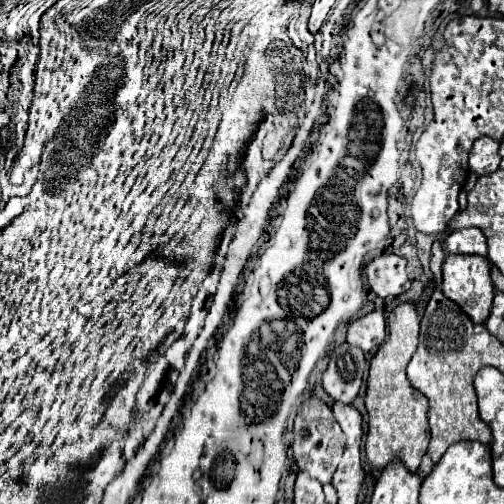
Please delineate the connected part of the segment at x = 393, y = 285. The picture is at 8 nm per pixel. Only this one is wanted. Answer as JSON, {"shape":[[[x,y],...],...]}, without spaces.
{"shape":[[[378,256],[366,266],[368,284],[380,298],[396,298],[410,290],[410,278],[406,274],[406,260],[402,256]]]}

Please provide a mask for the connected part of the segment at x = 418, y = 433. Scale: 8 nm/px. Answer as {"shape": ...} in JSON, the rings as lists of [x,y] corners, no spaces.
{"shape":[[[402,302],[388,314],[388,336],[370,360],[368,384],[366,384],[366,412],[368,412],[368,434],[366,434],[366,462],[374,470],[384,470],[392,460],[400,460],[408,472],[416,472],[426,446],[430,442],[430,428],[426,422],[426,398],[418,394],[406,378],[406,362],[418,348],[420,318],[414,304]]]}

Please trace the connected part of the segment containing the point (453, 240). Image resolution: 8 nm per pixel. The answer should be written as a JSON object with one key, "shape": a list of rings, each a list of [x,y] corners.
{"shape":[[[462,228],[442,242],[444,254],[480,254],[486,256],[486,238],[478,228]]]}

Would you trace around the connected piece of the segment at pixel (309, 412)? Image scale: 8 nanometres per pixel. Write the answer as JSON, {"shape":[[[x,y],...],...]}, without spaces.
{"shape":[[[312,396],[306,398],[300,408],[298,414],[294,418],[294,458],[300,470],[306,470],[312,478],[316,478],[320,484],[328,484],[332,480],[332,474],[336,472],[338,464],[340,464],[340,456],[344,450],[344,432],[338,426],[338,422],[332,416],[330,406],[326,406],[320,398]]]}

